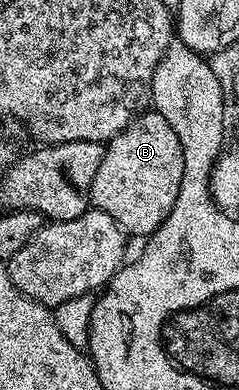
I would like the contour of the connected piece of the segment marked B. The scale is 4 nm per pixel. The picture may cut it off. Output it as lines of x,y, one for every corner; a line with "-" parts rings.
150,109
133,119
120,134
109,140
105,149
100,169
96,169
96,177
92,177
90,186
93,210
108,213
108,217
112,217
112,221
118,223
127,236
153,235
154,230
168,217
168,213
172,213
172,205
176,205
176,197
180,193
180,181
184,177
184,169
188,162
180,149
180,137
172,133
172,125
168,125
164,117

